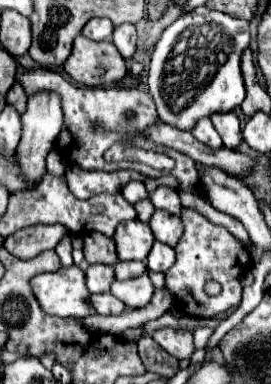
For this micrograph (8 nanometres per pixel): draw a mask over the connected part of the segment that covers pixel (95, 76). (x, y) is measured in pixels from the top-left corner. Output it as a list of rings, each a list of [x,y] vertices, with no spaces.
[[[82,34],[76,36],[64,70],[74,82],[84,86],[108,86],[126,76],[124,58],[112,42],[94,42]]]

